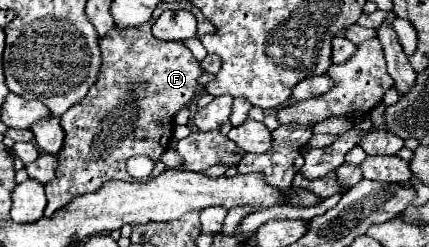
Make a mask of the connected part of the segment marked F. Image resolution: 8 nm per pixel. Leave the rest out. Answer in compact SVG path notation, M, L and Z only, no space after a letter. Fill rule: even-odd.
M151 17L141 27L125 27L125 31L117 31L117 27L113 27L105 37L101 37L99 47L101 47L103 63L97 81L93 83L89 93L61 117L61 127L65 131L65 145L59 151L61 161L59 161L57 177L45 183L45 193L47 193L45 217L55 215L57 209L69 203L69 199L75 199L77 195L89 191L97 191L101 183L137 181L125 169L125 161L133 155L147 155L149 159L153 159L155 169L151 171L151 177L157 177L165 169L159 157L167 149L173 137L173 127L175 127L173 117L191 101L191 97L199 87L197 81L205 71L201 69L201 63L193 57L193 53L185 47L183 41L155 39L151 33L153 23L155 19Z

